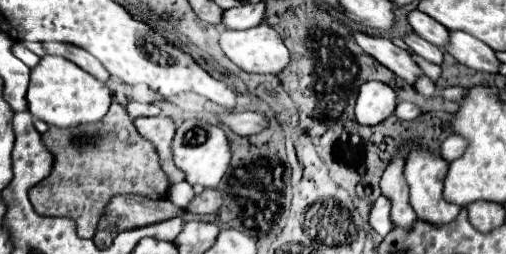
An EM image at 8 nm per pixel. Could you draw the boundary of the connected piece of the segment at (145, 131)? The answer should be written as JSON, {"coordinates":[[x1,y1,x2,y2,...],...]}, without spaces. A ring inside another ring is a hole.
{"coordinates":[[159,115,159,117,141,117,141,119,135,119,133,123,135,123,139,135,155,145,161,169,165,171,169,185,181,183,185,179,185,175,181,175,181,171,173,165,173,159,171,159,171,139,175,135,173,121,169,117]]}

